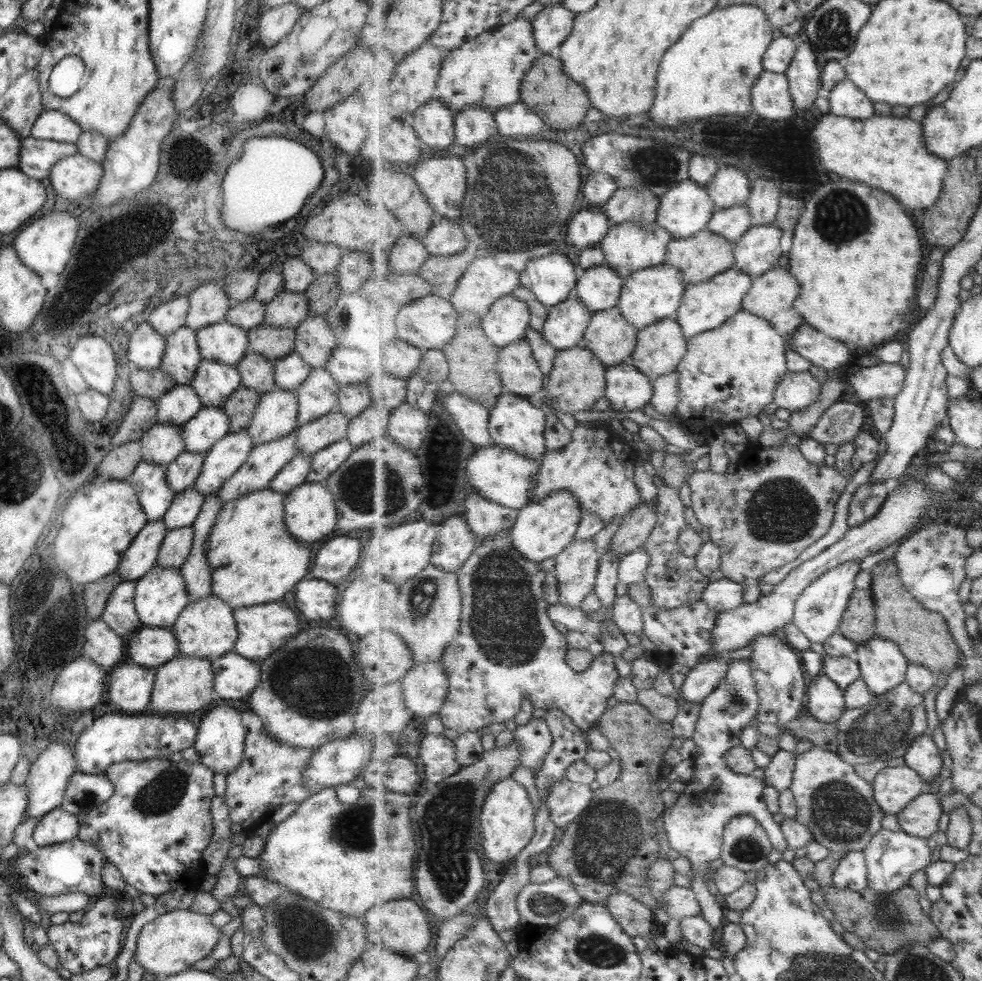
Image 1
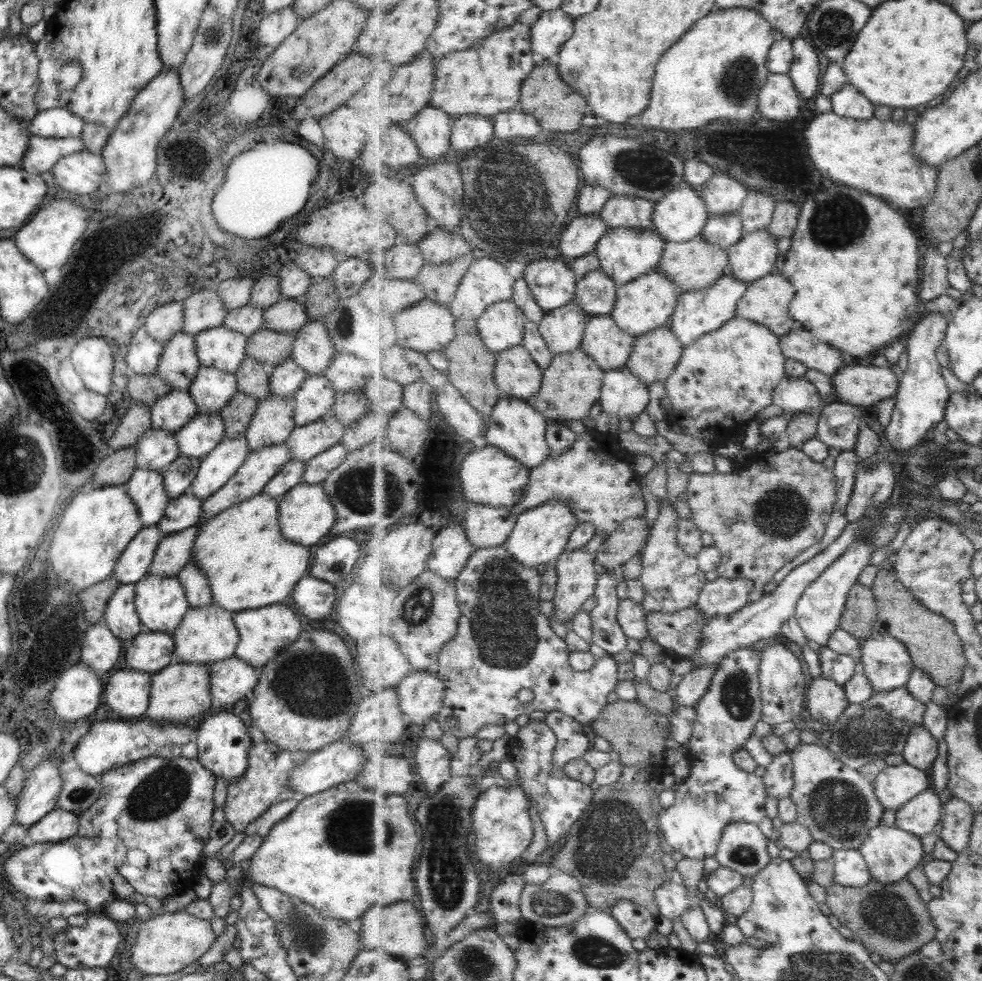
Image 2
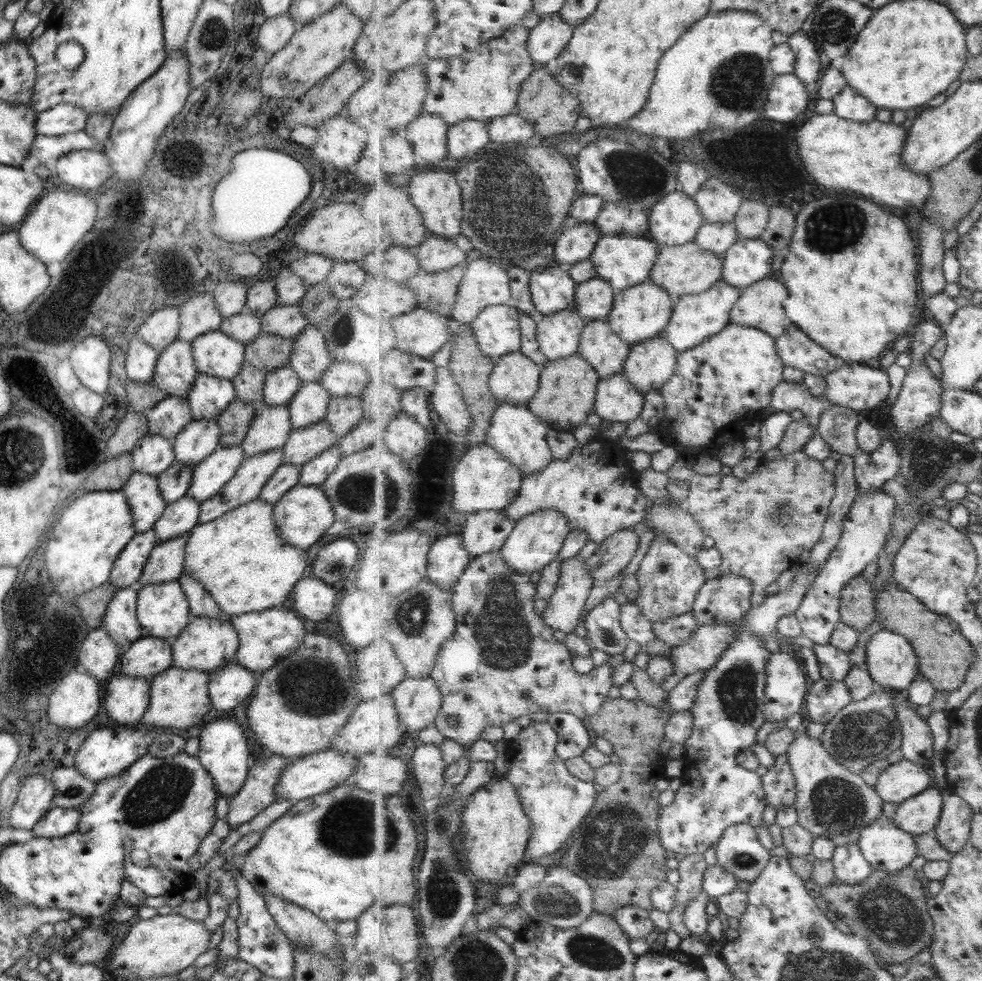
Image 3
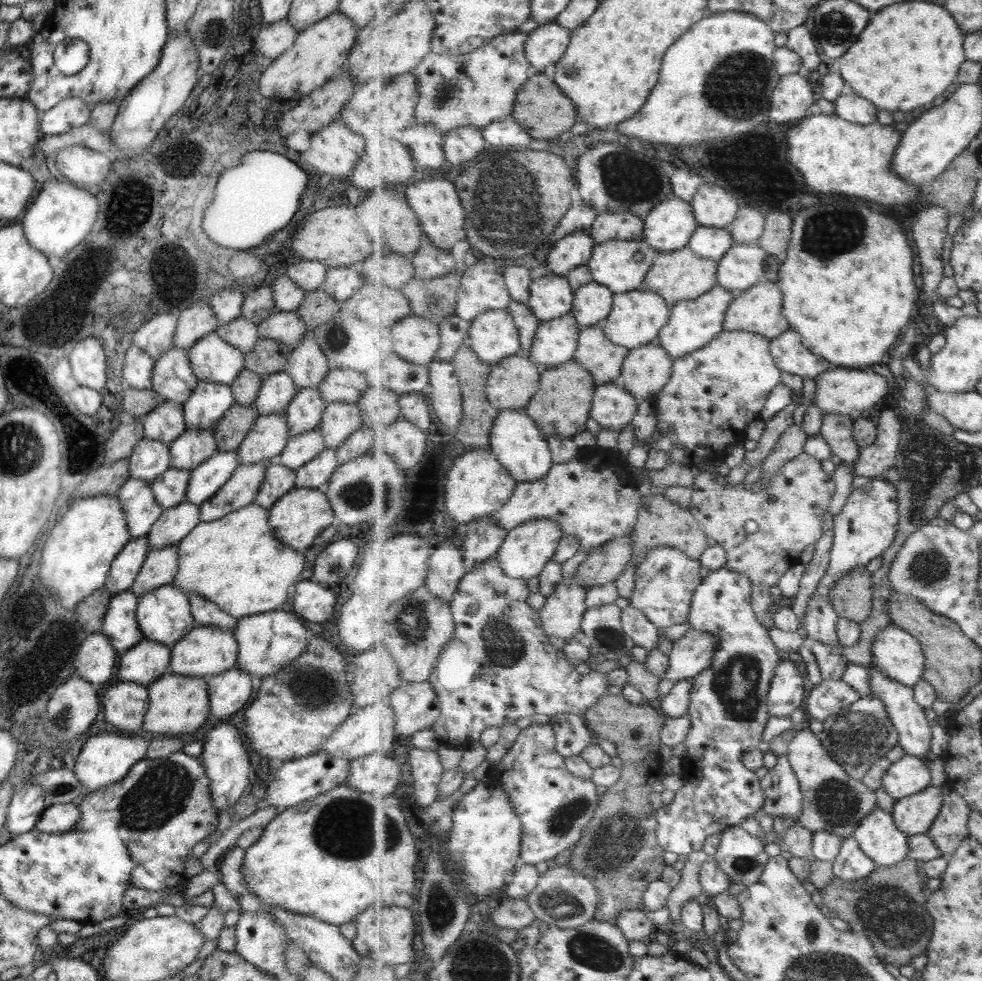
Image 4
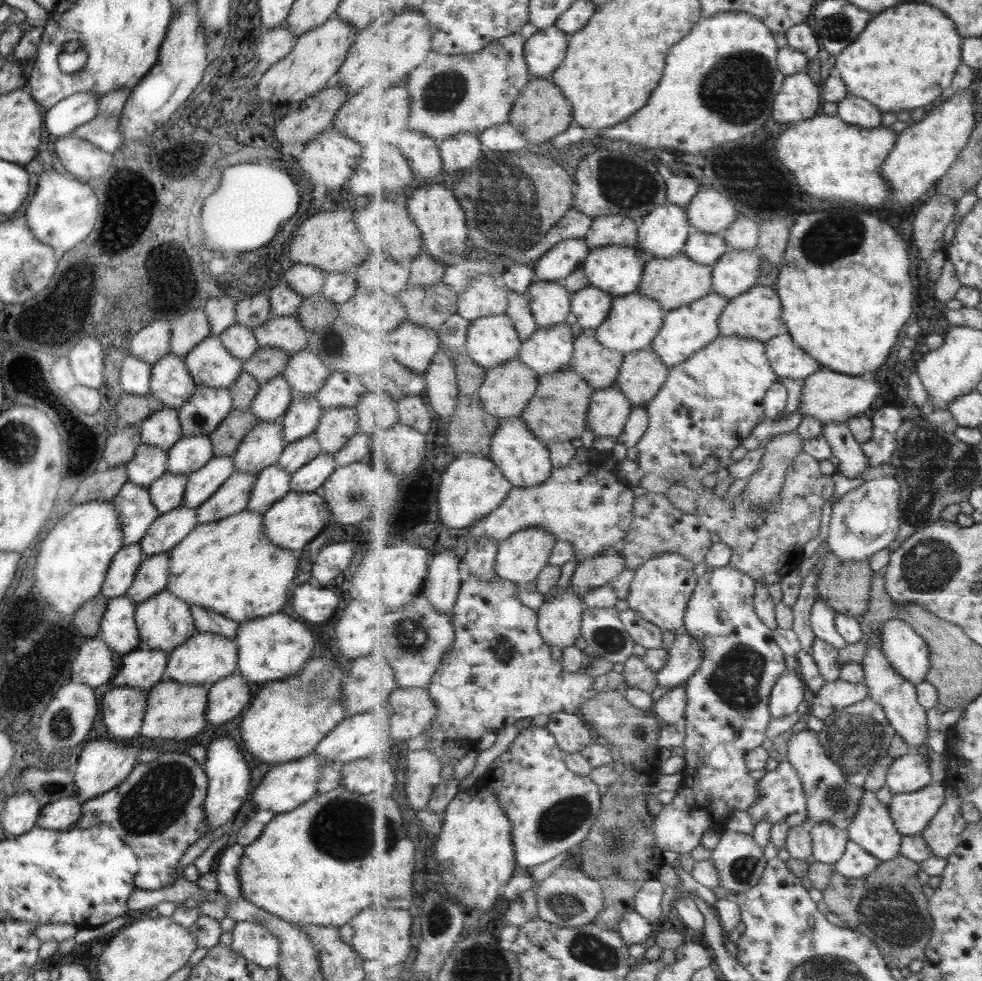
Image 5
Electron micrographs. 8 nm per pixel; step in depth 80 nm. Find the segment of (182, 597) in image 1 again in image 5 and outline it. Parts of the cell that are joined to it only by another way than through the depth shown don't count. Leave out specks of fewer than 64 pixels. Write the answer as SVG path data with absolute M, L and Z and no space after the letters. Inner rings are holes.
M165 589L135 605L134 621L140 638L139 649L157 649L167 653L196 632L190 606Z

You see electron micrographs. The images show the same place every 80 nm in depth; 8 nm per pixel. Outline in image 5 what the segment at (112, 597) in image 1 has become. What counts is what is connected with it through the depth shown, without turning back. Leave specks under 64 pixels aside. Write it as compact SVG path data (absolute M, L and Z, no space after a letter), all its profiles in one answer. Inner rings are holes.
M127 596L110 598L100 620L100 631L95 635L102 640L116 658L138 648L140 638L134 621L135 603Z

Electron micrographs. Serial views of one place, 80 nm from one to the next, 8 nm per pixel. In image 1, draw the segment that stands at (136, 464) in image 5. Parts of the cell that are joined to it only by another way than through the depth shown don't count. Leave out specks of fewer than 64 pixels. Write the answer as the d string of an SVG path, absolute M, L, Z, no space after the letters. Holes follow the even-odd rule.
M155 424L139 440L141 461L166 466L183 452L181 429L169 424Z

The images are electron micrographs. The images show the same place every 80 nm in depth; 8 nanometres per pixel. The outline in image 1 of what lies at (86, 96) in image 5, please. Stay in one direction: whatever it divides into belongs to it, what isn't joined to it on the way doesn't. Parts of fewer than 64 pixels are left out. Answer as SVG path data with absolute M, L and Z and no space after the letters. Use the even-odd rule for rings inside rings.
M43 110L31 127L30 137L39 140L75 144L81 133L80 128L62 112Z

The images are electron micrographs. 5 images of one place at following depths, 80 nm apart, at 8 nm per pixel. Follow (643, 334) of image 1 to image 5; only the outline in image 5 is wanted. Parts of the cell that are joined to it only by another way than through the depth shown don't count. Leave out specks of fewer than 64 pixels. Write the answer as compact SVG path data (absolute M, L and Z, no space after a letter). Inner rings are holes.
M653 348L627 353L615 383L635 407L647 406L663 388L671 370Z

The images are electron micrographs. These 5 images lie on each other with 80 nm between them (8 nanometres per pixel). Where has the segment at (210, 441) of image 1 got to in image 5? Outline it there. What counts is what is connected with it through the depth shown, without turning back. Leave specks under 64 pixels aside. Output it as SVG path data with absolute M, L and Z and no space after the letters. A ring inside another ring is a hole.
M187 436L177 440L166 454L165 470L169 474L188 475L209 462L212 446L208 436Z

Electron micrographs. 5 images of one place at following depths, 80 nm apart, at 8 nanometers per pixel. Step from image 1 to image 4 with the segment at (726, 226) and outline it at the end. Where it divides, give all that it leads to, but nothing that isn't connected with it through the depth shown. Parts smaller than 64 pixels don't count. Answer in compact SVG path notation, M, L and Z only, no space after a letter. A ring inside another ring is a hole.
M700 225L688 245L703 258L719 263L734 243L733 236L726 228Z

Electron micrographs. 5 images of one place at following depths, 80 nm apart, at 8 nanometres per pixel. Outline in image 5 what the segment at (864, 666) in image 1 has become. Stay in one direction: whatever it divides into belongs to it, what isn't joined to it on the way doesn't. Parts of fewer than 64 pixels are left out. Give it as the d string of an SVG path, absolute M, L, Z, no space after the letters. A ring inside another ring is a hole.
M902 618L888 620L880 629L887 658L907 680L919 684L929 674L932 658L928 642Z

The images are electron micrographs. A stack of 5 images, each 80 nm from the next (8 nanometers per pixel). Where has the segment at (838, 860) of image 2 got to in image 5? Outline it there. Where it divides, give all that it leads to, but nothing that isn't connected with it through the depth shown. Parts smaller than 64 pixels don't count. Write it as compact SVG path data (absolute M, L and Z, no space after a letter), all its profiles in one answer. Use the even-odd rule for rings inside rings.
M849 841L846 851L839 862L834 864L837 872L849 878L865 878L882 863L876 856L869 854L863 846Z

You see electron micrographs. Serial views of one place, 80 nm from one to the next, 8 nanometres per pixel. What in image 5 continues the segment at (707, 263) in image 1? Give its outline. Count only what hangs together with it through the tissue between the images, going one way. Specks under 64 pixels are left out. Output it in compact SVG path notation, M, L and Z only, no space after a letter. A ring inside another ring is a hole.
M685 252L673 258L651 258L645 265L644 280L637 292L660 302L663 310L672 311L707 296L714 290L712 267L693 262Z

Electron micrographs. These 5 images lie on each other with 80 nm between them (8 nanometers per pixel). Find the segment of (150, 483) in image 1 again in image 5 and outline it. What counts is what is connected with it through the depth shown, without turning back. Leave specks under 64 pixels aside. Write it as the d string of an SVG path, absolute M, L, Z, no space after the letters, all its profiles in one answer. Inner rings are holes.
M128 480L110 501L118 512L124 545L138 543L146 535L149 525L160 516L147 491Z

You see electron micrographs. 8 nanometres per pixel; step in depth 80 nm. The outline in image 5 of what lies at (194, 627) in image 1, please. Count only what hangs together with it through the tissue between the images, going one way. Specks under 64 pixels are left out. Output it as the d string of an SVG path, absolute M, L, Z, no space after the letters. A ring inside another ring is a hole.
M195 632L181 644L167 652L167 662L161 681L174 680L181 684L196 684L208 688L212 682L231 674L236 668L236 644L230 638L210 632Z

